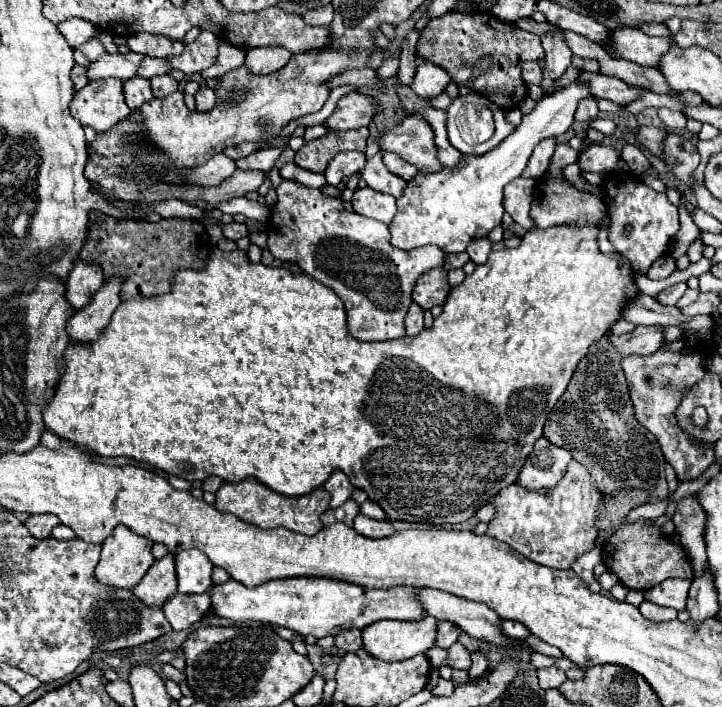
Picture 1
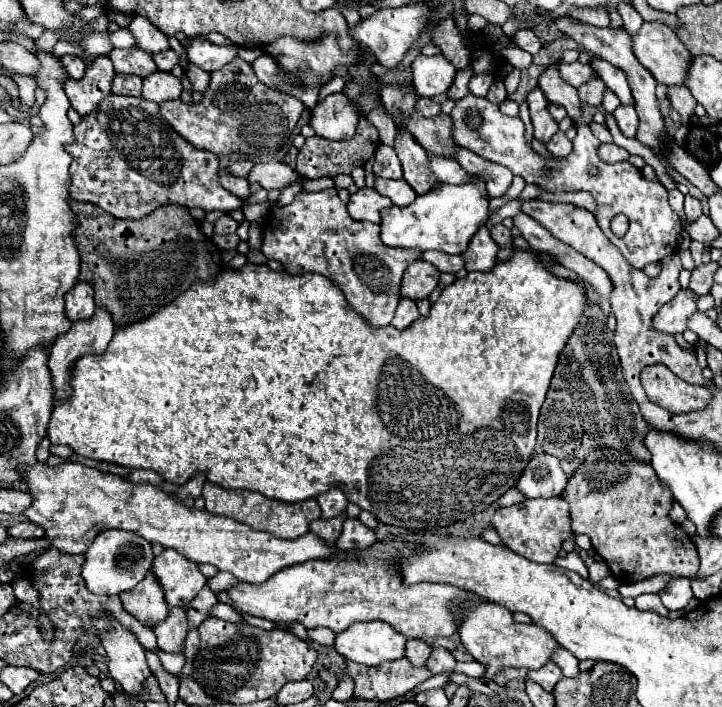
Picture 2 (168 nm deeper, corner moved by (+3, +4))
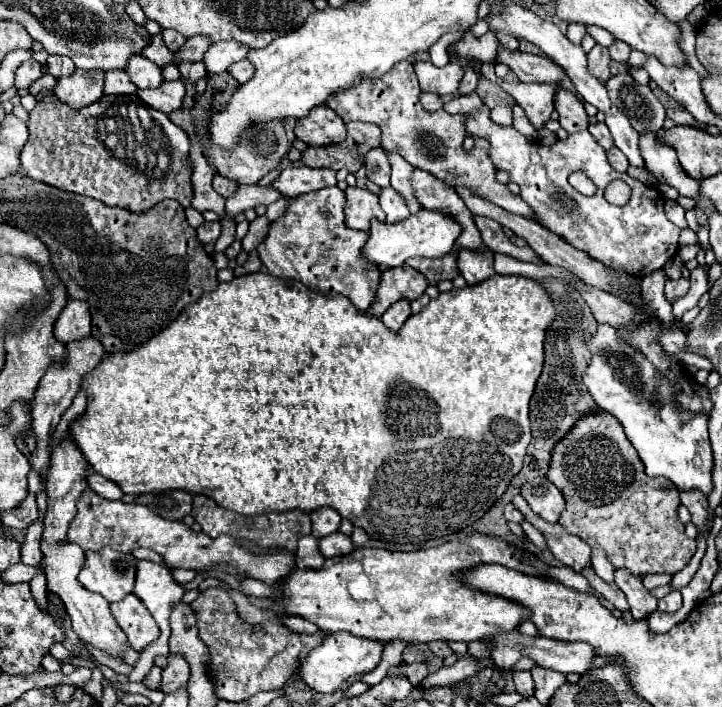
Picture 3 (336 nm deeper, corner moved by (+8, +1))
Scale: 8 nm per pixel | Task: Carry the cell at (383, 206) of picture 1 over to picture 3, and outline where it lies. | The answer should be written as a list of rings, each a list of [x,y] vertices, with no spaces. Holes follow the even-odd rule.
[[[348,187],[346,189],[346,225],[350,229],[360,229],[368,231],[370,229],[370,219],[376,217],[378,221],[384,221],[382,207],[378,203],[378,195],[358,189],[358,187]]]

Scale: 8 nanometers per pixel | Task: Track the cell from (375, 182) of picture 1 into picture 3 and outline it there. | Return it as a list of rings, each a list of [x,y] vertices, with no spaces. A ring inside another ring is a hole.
[[[392,187],[382,189],[380,193],[380,205],[386,213],[386,223],[398,223],[410,215],[406,201],[402,201],[402,195],[396,193]]]

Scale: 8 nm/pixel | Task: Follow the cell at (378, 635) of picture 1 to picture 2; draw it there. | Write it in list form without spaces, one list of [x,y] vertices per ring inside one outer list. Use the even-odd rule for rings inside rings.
[[[359,622],[335,638],[335,648],[345,658],[379,666],[385,660],[399,660],[405,656],[407,636],[391,630],[385,622]]]

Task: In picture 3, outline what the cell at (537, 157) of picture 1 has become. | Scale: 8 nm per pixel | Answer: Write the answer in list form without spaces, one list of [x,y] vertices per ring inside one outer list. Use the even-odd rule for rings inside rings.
[[[502,81],[500,87],[516,99],[516,103],[526,111],[530,123],[540,129],[550,119],[554,111],[554,97],[560,85],[550,83],[506,83]]]

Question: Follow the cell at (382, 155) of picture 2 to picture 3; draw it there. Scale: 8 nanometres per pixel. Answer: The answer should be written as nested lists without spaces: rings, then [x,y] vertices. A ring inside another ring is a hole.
[[[380,147],[366,153],[364,165],[366,165],[370,181],[374,181],[380,187],[388,187],[390,185],[390,161],[388,161],[386,153]]]

